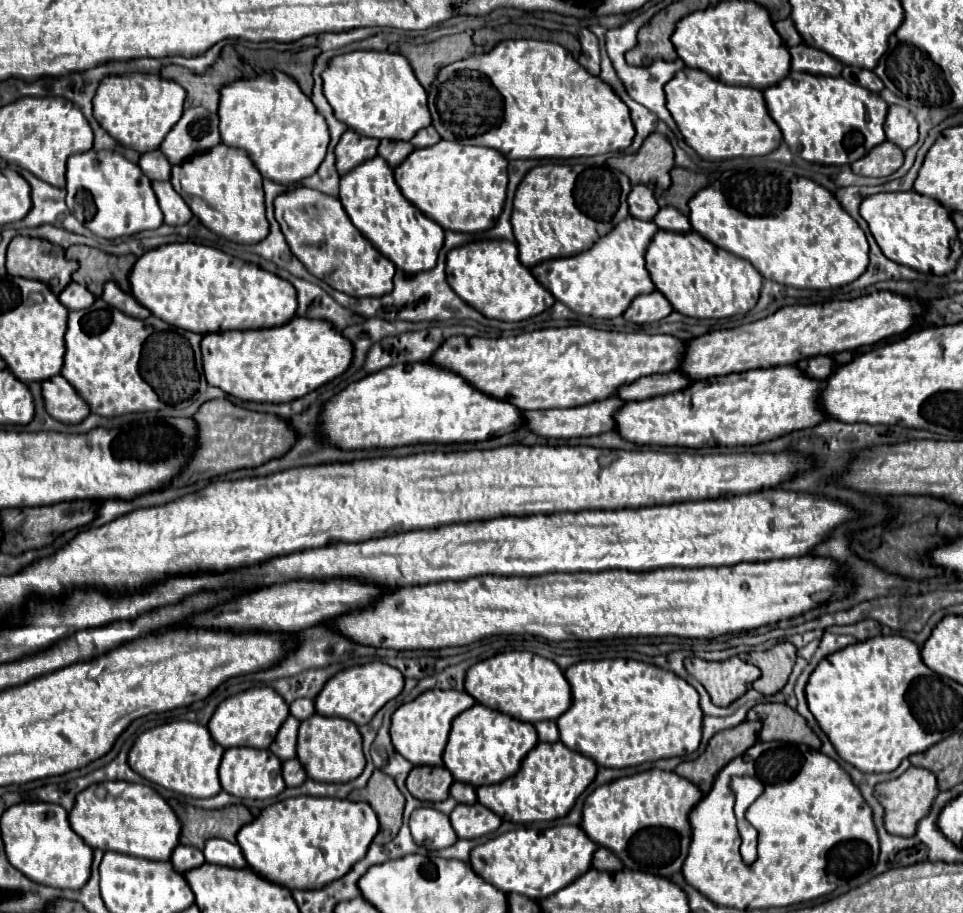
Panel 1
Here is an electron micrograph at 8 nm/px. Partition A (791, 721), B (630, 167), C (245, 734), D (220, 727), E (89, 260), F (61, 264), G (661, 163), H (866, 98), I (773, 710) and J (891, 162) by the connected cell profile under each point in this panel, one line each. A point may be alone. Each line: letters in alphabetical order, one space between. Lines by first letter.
A I
B G
C D
E
F
H
J

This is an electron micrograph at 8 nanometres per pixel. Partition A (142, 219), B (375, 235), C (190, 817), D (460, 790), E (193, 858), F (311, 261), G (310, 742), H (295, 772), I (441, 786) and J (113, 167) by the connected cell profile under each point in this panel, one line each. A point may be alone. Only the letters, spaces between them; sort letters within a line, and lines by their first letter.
A J
B
C
D
E
F
G
H
I

